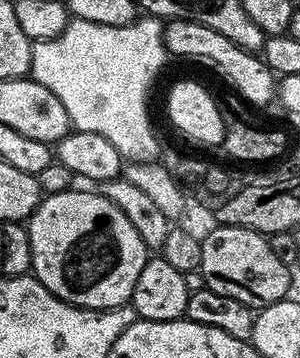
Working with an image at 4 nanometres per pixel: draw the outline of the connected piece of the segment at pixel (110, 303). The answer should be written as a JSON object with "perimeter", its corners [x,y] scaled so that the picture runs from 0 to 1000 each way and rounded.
{"perimeter":[[[230,528],[137,553],[87,631],[107,709],[103,765],[167,818],[250,858],[350,869],[417,855],[500,721],[500,693],[460,662],[420,595],[353,547]]]}

